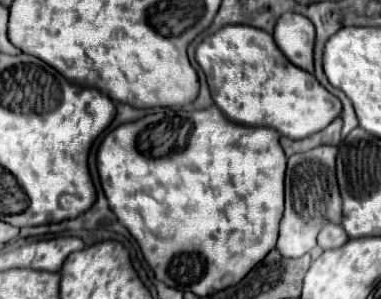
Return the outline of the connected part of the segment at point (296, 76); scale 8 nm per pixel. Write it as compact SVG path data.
M227 25L197 47L197 63L205 71L215 105L235 123L271 127L289 139L305 139L323 131L341 113L341 101L315 79L297 69L279 51L273 37L257 27Z

